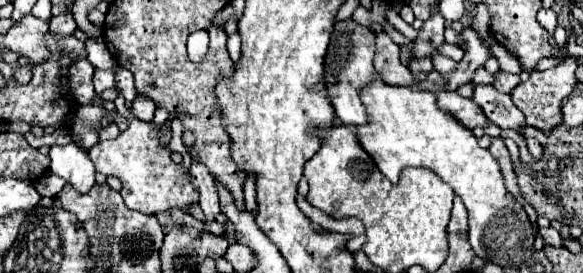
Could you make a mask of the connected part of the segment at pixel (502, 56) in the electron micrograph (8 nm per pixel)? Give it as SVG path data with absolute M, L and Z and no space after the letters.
M497 41L493 42L490 52L497 58L501 70L517 75L522 72L518 60Z

